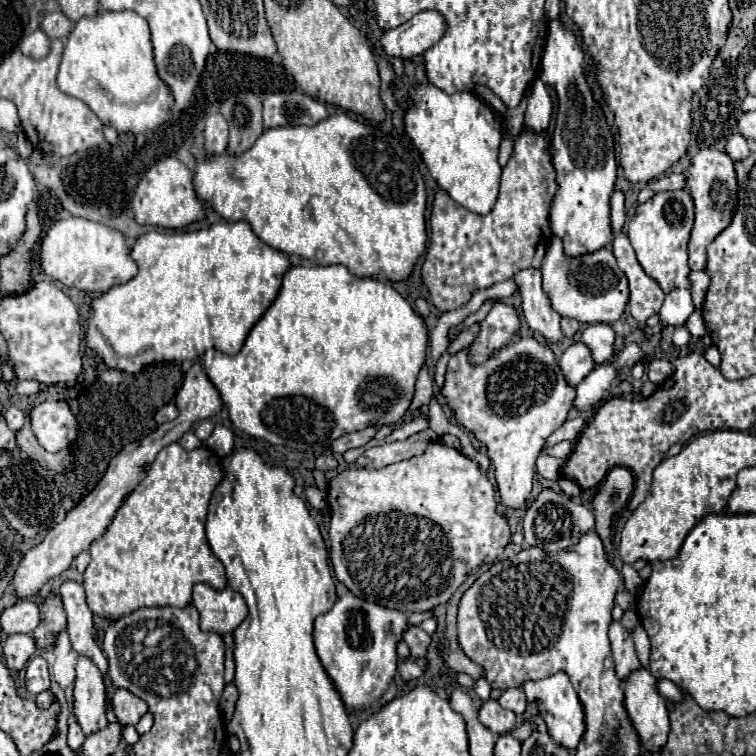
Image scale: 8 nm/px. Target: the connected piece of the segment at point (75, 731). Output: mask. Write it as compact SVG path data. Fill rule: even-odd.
M72 724L70 730L68 730L68 748L70 748L70 750L78 750L78 748L82 746L84 738L86 738L86 736L82 734L80 726L78 726L78 724Z

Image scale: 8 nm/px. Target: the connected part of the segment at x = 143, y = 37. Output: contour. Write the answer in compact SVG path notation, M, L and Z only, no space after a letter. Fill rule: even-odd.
M130 10L98 12L76 22L62 52L58 88L88 104L116 132L144 134L162 124L172 106L168 86L156 74L148 24Z

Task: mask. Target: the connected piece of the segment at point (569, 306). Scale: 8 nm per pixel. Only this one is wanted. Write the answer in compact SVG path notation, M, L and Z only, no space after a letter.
M552 238L542 262L542 288L550 298L554 312L564 318L574 318L580 324L616 322L628 304L626 274L618 268L612 252L592 252L570 258L564 254L560 238Z

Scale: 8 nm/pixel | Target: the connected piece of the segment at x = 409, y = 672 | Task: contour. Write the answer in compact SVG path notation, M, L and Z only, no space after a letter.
M404 660L398 664L398 670L400 670L400 676L404 682L410 682L410 680L416 680L422 676L422 668L414 662L414 660Z

